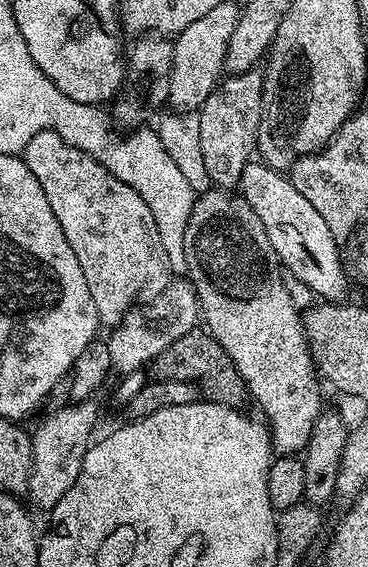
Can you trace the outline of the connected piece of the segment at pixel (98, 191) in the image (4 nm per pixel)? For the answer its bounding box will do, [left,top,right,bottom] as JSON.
[22,131,170,324]

